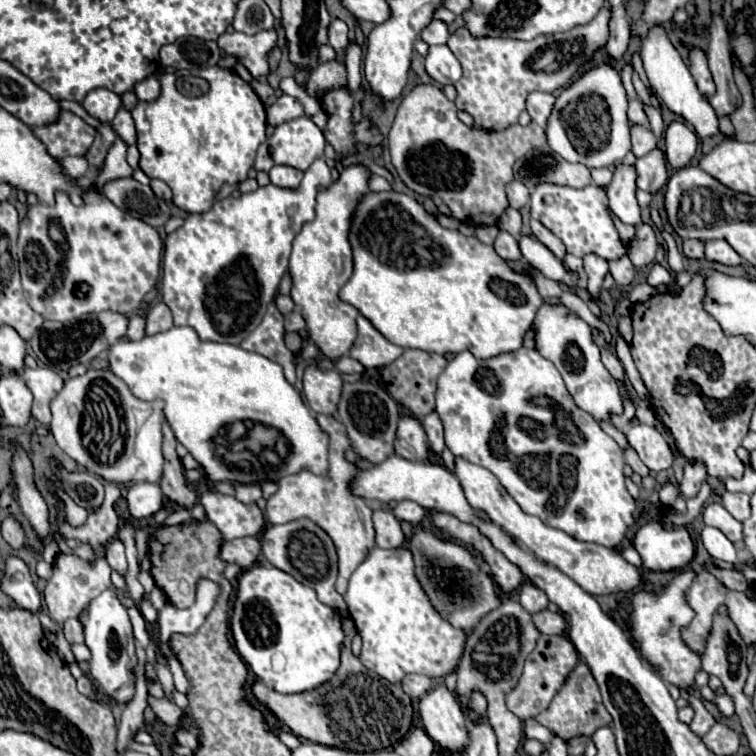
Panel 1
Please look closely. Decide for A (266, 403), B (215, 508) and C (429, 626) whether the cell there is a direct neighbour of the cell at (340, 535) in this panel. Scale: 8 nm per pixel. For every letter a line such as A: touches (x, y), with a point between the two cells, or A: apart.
A: touches (327, 450)
B: touches (264, 516)
C: touches (355, 569)

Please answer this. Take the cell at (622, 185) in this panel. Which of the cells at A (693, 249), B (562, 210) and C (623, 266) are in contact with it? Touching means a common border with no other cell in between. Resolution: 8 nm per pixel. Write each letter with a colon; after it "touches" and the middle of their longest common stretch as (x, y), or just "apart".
A: apart
B: touches (607, 200)
C: apart

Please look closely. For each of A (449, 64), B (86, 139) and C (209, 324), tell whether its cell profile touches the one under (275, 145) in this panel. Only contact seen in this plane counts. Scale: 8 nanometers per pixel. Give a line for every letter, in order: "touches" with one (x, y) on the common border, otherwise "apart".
A: apart
B: apart
C: touches (312, 162)

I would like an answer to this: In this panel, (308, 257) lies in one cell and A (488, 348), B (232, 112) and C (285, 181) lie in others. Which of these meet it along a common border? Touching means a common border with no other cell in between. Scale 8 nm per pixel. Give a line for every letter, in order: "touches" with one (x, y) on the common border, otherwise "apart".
A: touches (352, 258)
B: apart
C: apart

